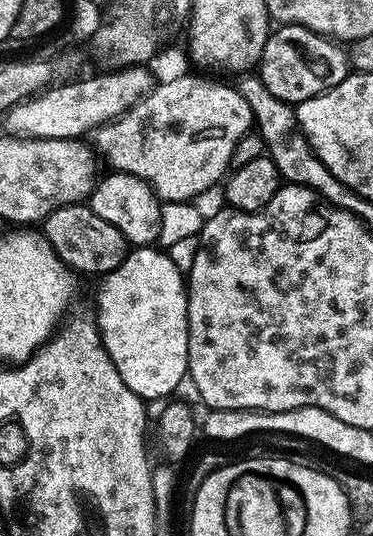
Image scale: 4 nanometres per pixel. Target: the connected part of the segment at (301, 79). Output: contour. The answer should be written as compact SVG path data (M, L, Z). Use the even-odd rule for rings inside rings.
M281 25L274 28L263 47L259 62L259 76L267 91L271 91L275 99L290 103L306 101L315 95L326 93L328 89L334 89L343 83L350 72L346 50L340 44L302 25Z

